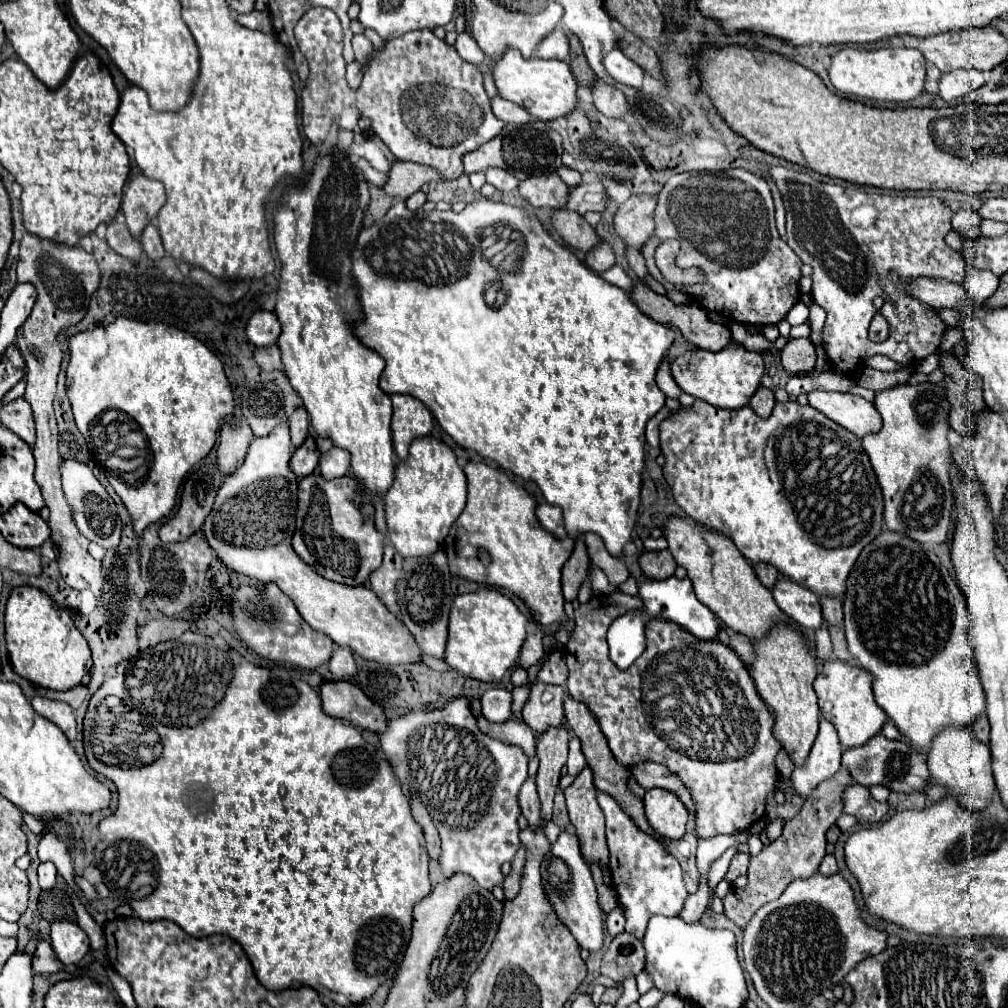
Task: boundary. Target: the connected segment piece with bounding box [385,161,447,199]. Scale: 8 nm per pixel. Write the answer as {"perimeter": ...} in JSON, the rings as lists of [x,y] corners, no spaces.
{"perimeter":[[[397,161],[397,163],[393,163],[393,167],[389,171],[389,181],[385,185],[385,193],[391,197],[407,199],[415,191],[419,191],[423,183],[431,183],[431,181],[443,183],[447,179],[441,177],[441,173],[437,173],[437,169],[431,169],[429,165]]]}

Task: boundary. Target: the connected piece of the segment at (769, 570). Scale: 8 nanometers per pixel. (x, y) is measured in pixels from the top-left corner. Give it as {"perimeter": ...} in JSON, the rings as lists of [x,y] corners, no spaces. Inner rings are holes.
{"perimeter":[[[757,563],[757,565],[753,565],[753,569],[755,569],[757,579],[759,579],[767,589],[773,589],[773,585],[775,585],[777,579],[779,579],[779,571],[777,571],[773,565],[765,565],[765,563]]]}

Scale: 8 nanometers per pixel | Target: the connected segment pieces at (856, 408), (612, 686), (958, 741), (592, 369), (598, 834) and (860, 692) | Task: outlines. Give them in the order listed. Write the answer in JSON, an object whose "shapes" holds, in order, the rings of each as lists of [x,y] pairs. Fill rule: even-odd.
{"shapes":[[[[813,391],[809,393],[809,405],[837,425],[849,429],[859,439],[881,429],[881,415],[877,413],[875,405],[863,397],[833,391]]],[[[619,589],[611,595],[593,595],[587,603],[575,609],[575,631],[571,633],[565,647],[569,695],[593,711],[603,735],[609,741],[613,757],[621,765],[633,767],[643,761],[655,761],[681,777],[697,801],[695,821],[699,837],[705,839],[719,833],[749,829],[751,823],[765,817],[767,793],[775,789],[779,777],[775,755],[781,751],[781,743],[771,735],[771,711],[763,705],[745,663],[731,647],[719,641],[701,641],[683,627],[661,617],[647,621],[645,653],[629,669],[617,669],[617,665],[609,659],[609,647],[605,639],[607,629],[609,623],[621,613],[635,609],[643,609],[641,597],[627,595]]],[[[973,725],[969,729],[945,729],[937,741],[933,741],[933,749],[929,749],[929,773],[931,783],[947,785],[951,795],[957,795],[959,801],[969,809],[983,809],[987,803],[991,803],[995,795],[995,779],[991,769],[991,749],[987,743],[983,743],[977,733],[973,731]]],[[[485,197],[471,201],[461,213],[437,209],[431,213],[413,213],[405,207],[405,201],[397,201],[381,221],[359,233],[351,261],[353,277],[359,285],[359,299],[365,313],[365,319],[355,327],[355,335],[361,339],[363,345],[377,351],[387,363],[379,381],[381,389],[389,395],[409,393],[423,401],[437,423],[445,429],[449,437],[453,437],[459,447],[471,449],[483,459],[495,461],[501,469],[509,469],[524,481],[535,483],[547,503],[559,505],[569,537],[575,539],[583,533],[597,533],[603,539],[607,551],[613,557],[621,557],[623,547],[625,543],[629,543],[631,531],[637,523],[637,511],[641,503],[639,491],[641,473],[645,467],[645,425],[665,405],[665,393],[655,385],[655,371],[665,351],[671,347],[673,329],[641,313],[623,289],[603,281],[597,273],[587,269],[575,257],[575,253],[557,243],[545,231],[535,213]],[[491,283],[501,283],[501,289],[505,291],[505,301],[499,307],[489,307],[485,303],[485,291]]],[[[585,767],[579,777],[565,789],[569,807],[569,821],[581,841],[581,853],[587,863],[605,867],[609,863],[609,849],[605,837],[605,819],[597,805],[597,789],[593,785],[593,773]]],[[[827,661],[823,671],[817,675],[815,693],[819,699],[821,715],[831,721],[839,731],[839,741],[843,747],[859,747],[867,743],[873,735],[877,735],[887,721],[885,711],[875,703],[871,689],[871,675],[861,667],[849,667],[843,661]]]]}

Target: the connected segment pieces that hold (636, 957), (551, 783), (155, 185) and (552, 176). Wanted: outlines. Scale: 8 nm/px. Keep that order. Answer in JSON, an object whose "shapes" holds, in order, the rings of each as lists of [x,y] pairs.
{"shapes":[[[[621,933],[611,941],[603,955],[601,975],[615,981],[623,981],[627,975],[639,975],[645,965],[643,959],[643,943],[629,933]]],[[[547,729],[537,737],[537,755],[539,755],[539,771],[537,771],[537,791],[541,797],[541,819],[551,821],[553,815],[553,795],[559,787],[561,767],[567,757],[567,743],[571,739],[569,729]]],[[[137,175],[125,195],[121,211],[125,215],[125,223],[129,233],[139,239],[145,225],[153,221],[153,217],[159,213],[159,209],[165,205],[165,189],[159,181],[151,181],[145,175]]],[[[554,171],[521,181],[519,191],[521,191],[521,197],[527,199],[533,207],[561,209],[565,207],[565,201],[569,197],[569,187]]]]}

